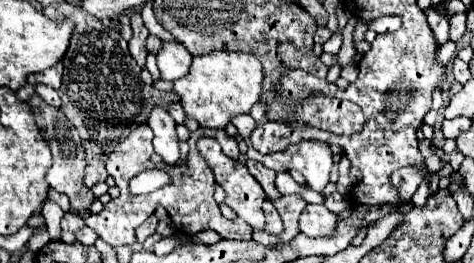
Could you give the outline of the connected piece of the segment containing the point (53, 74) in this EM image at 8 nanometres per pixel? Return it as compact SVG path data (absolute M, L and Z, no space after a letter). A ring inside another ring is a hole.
M62 62L58 66L52 66L50 70L44 70L42 74L30 74L28 82L30 84L48 84L52 88L60 88L60 82L62 82ZM60 66L60 70L58 70Z

